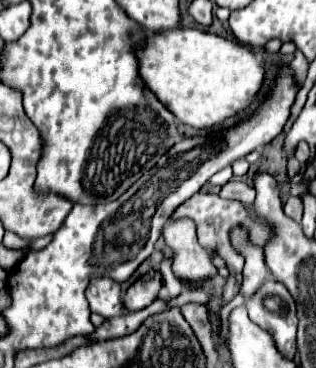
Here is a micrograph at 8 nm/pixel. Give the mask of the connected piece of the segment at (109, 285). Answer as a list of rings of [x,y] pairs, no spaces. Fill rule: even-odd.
[[[101,276],[101,278],[91,278],[85,296],[89,300],[91,312],[97,312],[105,318],[113,318],[119,314],[125,314],[125,308],[121,304],[121,288],[115,280]]]

